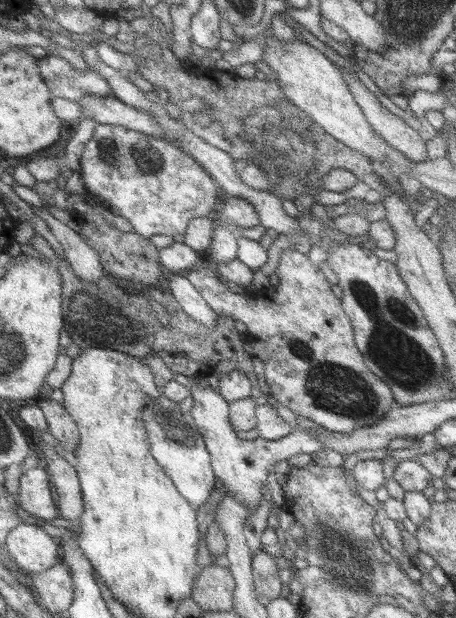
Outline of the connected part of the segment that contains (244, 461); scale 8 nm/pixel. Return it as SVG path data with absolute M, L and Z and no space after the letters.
M189 378L190 396L193 404L190 416L199 436L202 438L205 450L209 454L210 466L216 481L222 485L226 495L232 495L241 505L254 511L262 499L261 488L265 485L265 477L271 473L273 466L279 461L287 461L294 455L307 454L321 450L321 444L307 430L293 427L290 432L276 439L267 441L258 438L255 442L237 439L228 420L228 401L225 401L210 387L197 384L197 378Z

